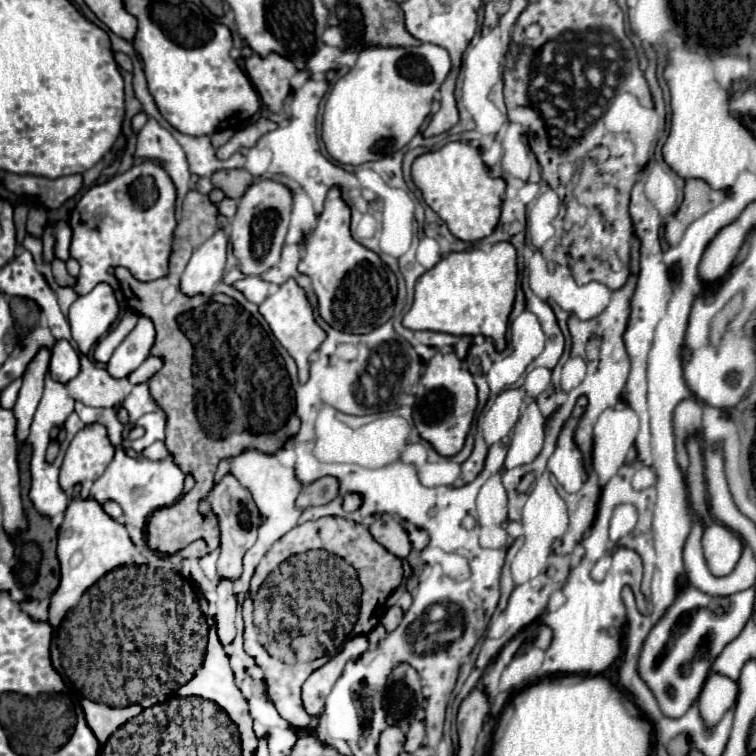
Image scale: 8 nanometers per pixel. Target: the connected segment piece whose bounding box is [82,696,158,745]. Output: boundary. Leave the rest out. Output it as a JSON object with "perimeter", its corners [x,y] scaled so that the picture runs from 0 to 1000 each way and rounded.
{"perimeter":[[[197,921],[183,931],[172,931],[172,934],[164,934],[164,937],[159,937],[159,934],[148,937],[148,934],[122,929],[122,926],[111,923],[108,937],[111,937],[111,944],[114,944],[116,960],[127,971],[132,985],[138,985],[151,970],[151,963],[159,963],[172,950],[183,947],[189,939],[208,930],[209,925],[206,922]]]}

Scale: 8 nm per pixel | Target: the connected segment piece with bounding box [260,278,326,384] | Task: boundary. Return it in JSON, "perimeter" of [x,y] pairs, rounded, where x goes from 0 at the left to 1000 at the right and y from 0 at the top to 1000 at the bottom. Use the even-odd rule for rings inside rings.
{"perimeter":[[[389,368],[378,370],[373,378],[368,378],[347,402],[344,402],[344,415],[352,421],[352,426],[360,434],[360,442],[368,447],[368,452],[381,463],[381,468],[392,476],[394,481],[394,497],[397,505],[407,505],[407,489],[410,489],[410,468],[421,463],[421,458],[429,452],[431,439],[421,431],[415,423],[415,407],[407,399],[405,386],[392,376]]]}

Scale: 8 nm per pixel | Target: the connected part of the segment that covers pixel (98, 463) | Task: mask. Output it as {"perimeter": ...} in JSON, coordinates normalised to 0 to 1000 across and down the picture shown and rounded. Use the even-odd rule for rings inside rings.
{"perimeter":[[[135,561],[111,563],[87,595],[85,614],[79,619],[79,643],[93,651],[98,640],[130,635],[148,606],[151,593],[143,582],[140,566]]]}

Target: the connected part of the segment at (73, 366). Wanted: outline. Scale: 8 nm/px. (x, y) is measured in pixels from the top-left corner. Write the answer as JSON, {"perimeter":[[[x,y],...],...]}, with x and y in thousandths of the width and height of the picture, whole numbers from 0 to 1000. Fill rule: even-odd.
{"perimeter":[[[77,450],[66,471],[66,497],[82,508],[93,505],[106,492],[103,466],[87,450]]]}

